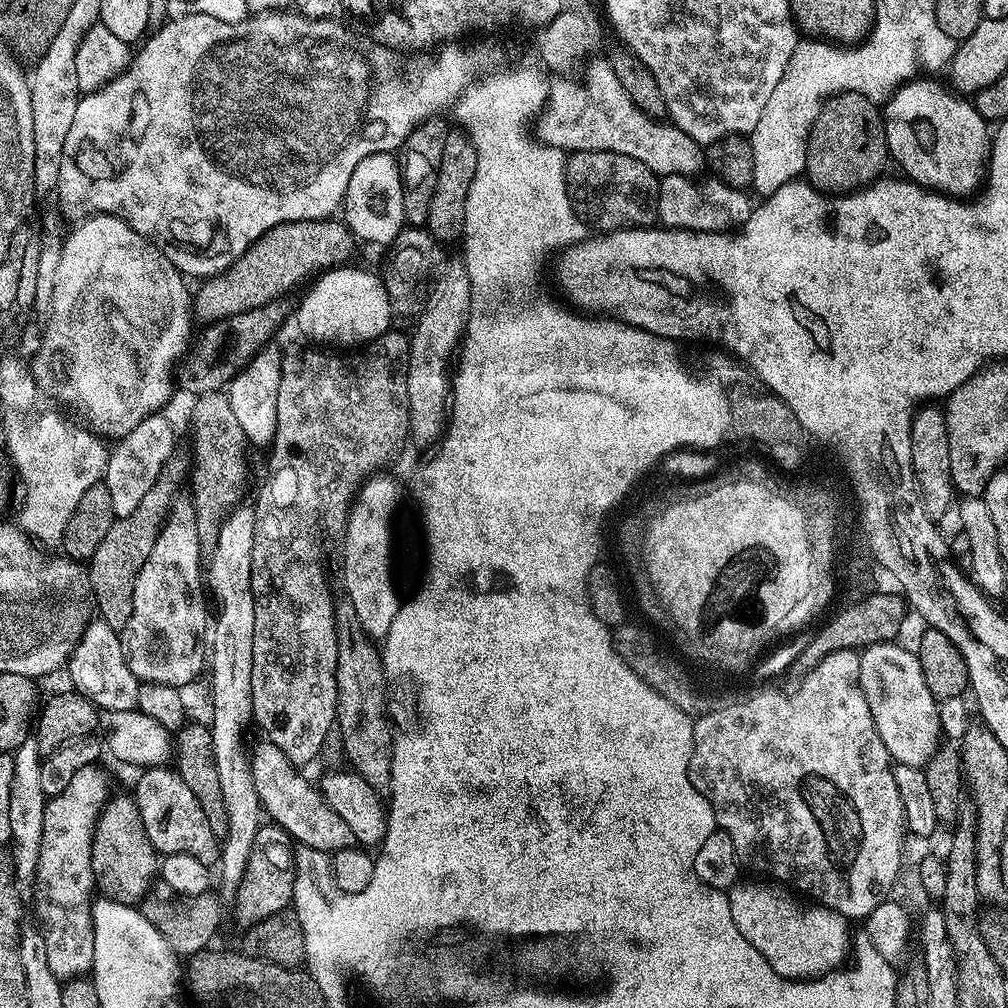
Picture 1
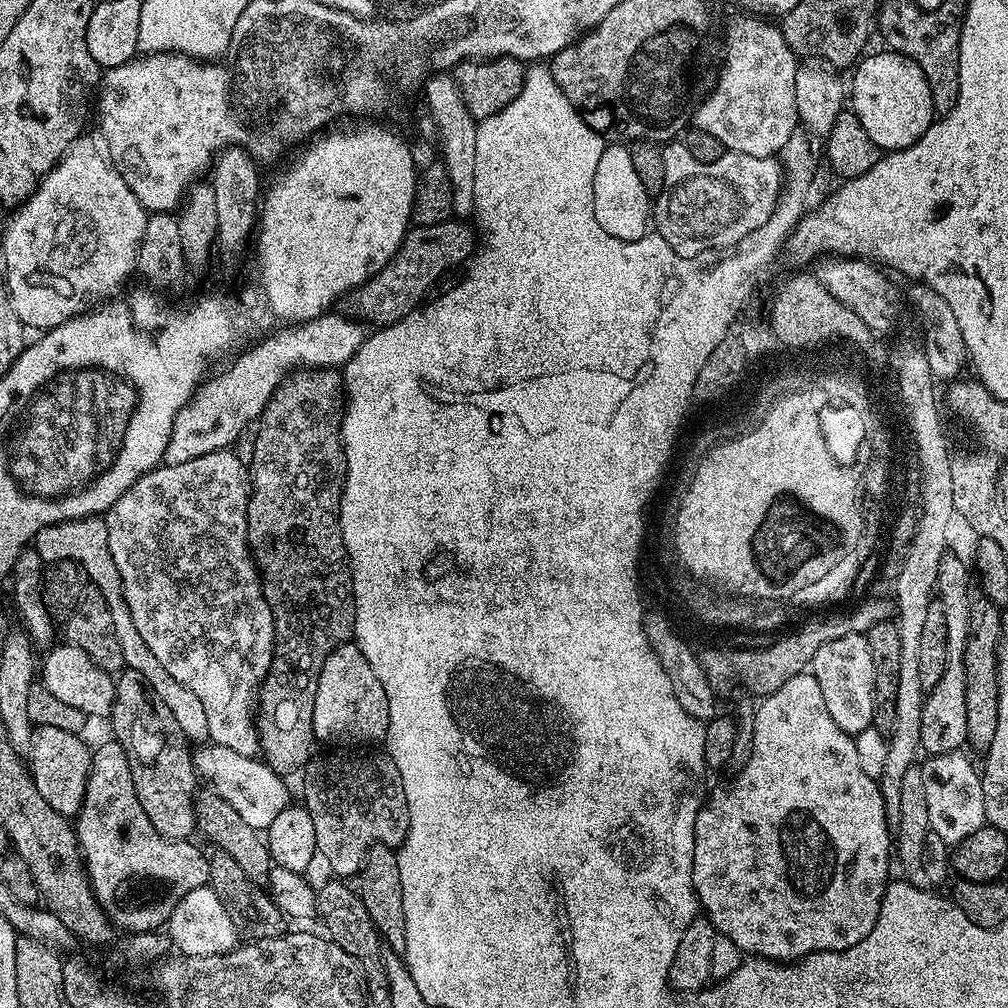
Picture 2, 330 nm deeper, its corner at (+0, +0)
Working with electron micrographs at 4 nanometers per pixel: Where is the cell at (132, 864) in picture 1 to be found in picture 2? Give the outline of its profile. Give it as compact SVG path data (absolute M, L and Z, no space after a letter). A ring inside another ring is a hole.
M54 726L33 727L32 749L26 757L26 763L38 794L42 794L42 798L46 798L46 802L54 806L58 814L75 817L84 801L88 772L92 768L92 752L79 735L57 730Z

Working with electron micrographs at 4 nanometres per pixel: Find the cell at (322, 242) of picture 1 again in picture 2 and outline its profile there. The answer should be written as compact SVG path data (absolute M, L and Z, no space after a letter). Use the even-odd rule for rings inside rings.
M460 218L434 226L409 227L403 244L390 263L347 297L346 304L352 307L351 315L369 325L383 326L398 322L406 318L406 314L417 311L425 303L424 295L439 282L443 272L471 261L478 248L478 232L473 225L472 228Z

